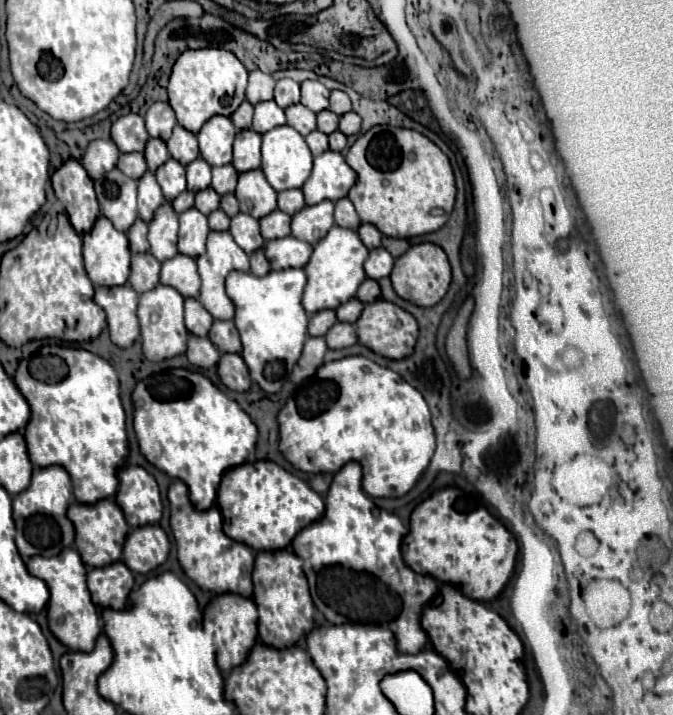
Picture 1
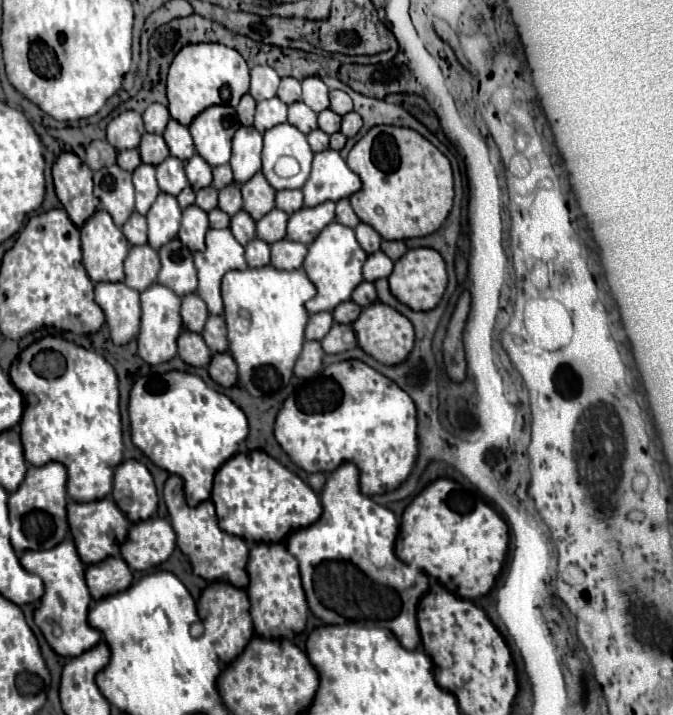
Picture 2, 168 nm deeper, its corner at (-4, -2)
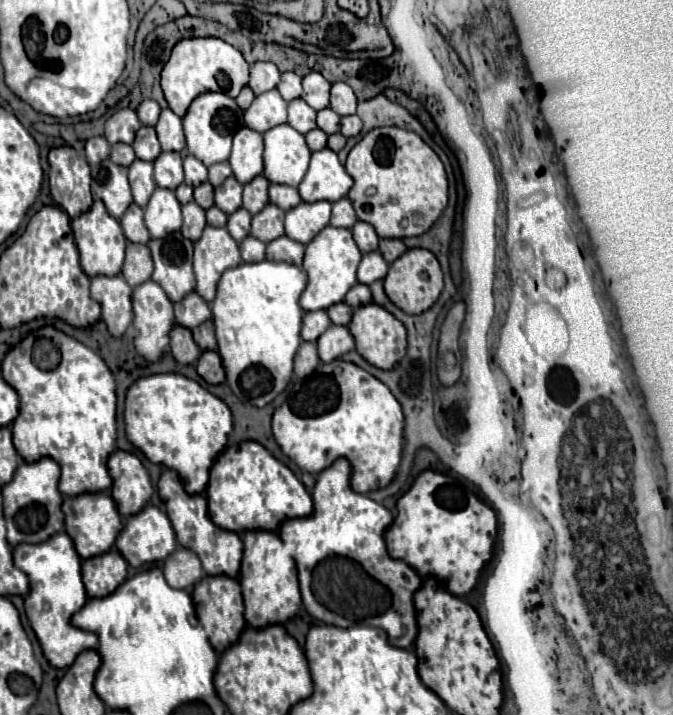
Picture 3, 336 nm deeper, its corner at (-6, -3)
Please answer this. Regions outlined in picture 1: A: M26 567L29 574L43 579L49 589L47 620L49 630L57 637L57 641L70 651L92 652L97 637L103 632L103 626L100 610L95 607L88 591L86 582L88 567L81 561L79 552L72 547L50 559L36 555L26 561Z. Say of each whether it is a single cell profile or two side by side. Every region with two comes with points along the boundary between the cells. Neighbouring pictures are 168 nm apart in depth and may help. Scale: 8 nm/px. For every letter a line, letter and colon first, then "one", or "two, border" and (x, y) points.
A: one

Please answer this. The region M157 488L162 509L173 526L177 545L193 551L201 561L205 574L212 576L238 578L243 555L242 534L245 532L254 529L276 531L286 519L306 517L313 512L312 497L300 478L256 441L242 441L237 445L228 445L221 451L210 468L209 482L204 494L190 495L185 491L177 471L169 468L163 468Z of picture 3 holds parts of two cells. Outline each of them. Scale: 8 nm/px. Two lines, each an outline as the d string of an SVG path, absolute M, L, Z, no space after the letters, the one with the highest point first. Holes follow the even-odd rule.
M242 441L221 451L210 468L204 495L213 523L239 536L254 529L276 531L286 519L313 512L312 497L300 478L256 441Z
M163 468L157 488L162 501L162 509L173 526L177 545L197 555L205 574L238 578L243 555L242 536L233 531L221 529L213 523L209 517L206 496L202 493L190 495L185 491L177 471L169 468Z

